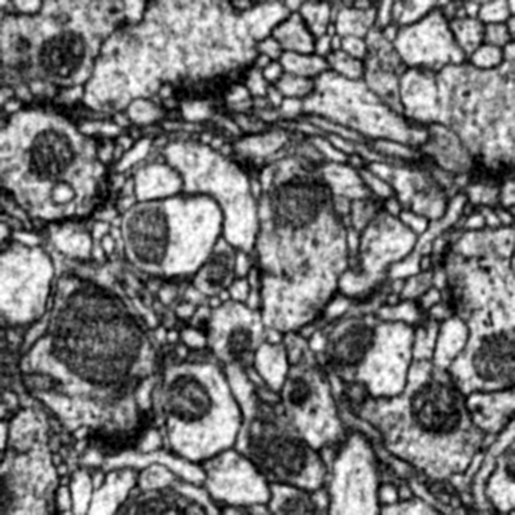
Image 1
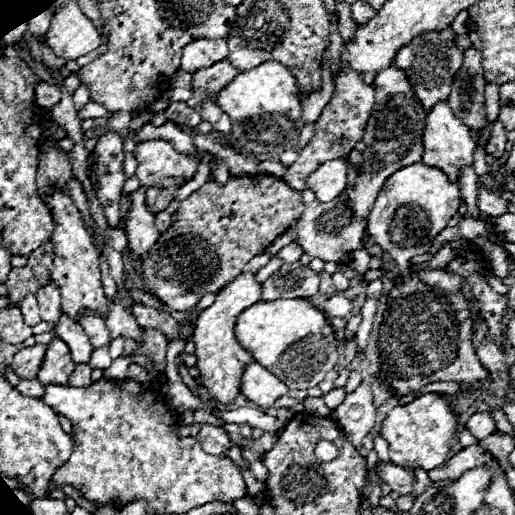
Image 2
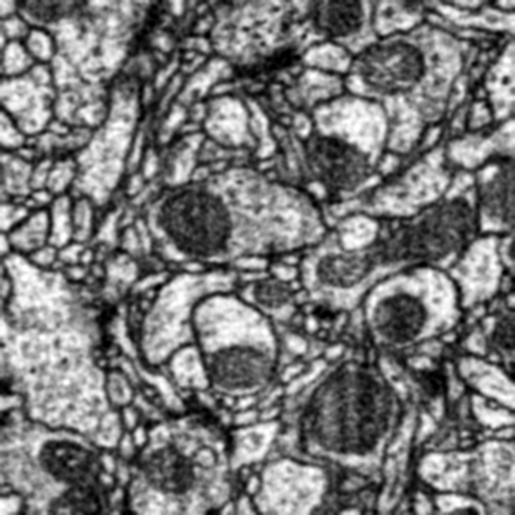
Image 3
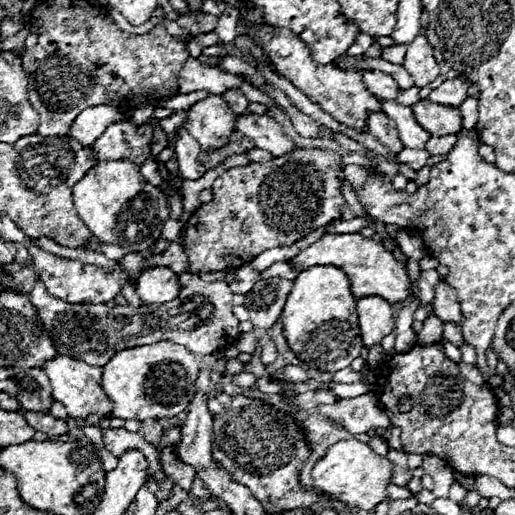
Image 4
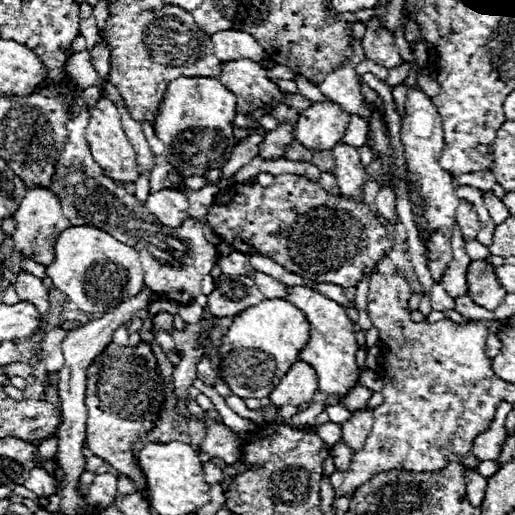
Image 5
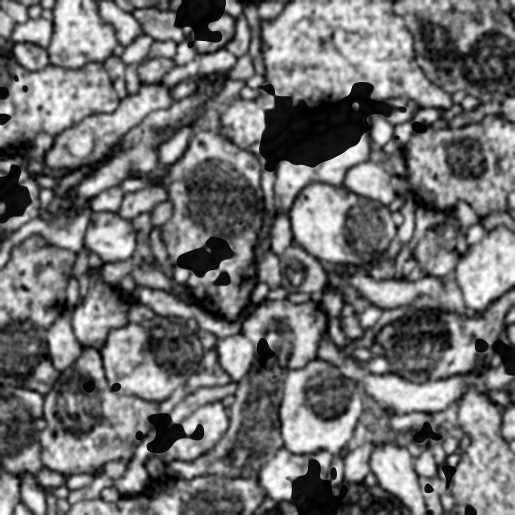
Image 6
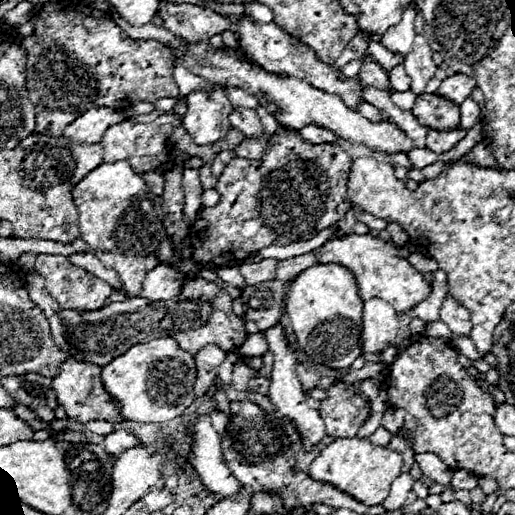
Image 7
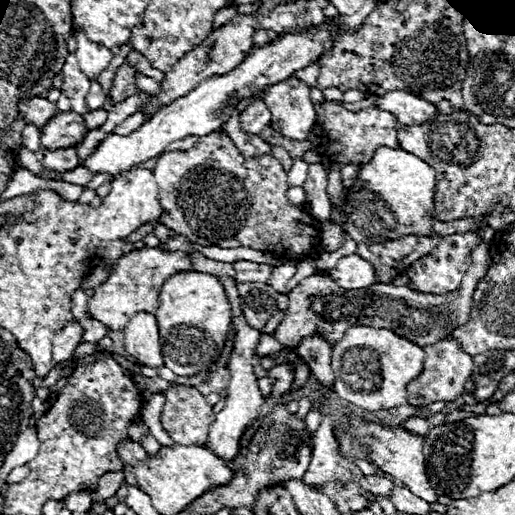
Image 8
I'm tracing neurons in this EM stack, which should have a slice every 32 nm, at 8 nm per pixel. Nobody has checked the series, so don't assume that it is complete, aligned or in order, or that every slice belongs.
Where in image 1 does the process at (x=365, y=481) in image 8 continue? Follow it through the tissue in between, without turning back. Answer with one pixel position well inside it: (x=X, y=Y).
(x=80, y=481)

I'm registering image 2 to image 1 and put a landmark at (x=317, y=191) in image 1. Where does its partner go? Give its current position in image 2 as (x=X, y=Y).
(x=167, y=251)

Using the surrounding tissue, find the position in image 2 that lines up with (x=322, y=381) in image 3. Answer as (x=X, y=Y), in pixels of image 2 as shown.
(x=380, y=323)

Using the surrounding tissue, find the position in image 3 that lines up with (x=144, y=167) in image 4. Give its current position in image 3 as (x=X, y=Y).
(x=307, y=121)

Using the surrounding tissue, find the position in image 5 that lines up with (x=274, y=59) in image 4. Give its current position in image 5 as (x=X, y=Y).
(x=409, y=129)

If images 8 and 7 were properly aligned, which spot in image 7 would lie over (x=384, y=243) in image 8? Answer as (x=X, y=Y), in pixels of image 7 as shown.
(x=129, y=257)

